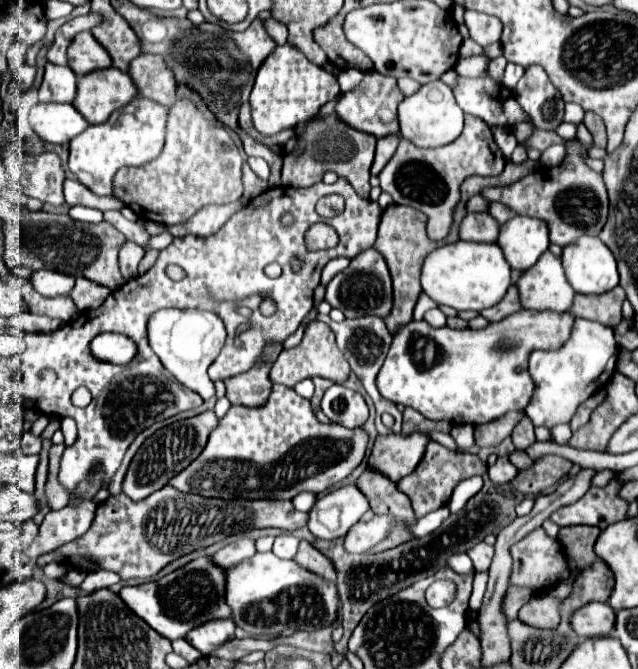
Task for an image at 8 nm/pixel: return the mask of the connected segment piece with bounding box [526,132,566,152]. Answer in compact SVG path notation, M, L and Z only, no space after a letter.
M534 132L526 146L534 146L534 148L538 148L538 150L542 152L542 150L546 150L546 148L552 146L552 144L566 144L566 140L562 140L562 138L560 138L558 134L554 134L554 132Z

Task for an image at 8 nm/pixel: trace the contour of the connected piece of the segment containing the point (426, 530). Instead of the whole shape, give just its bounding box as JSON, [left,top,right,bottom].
[406,506,450,538]

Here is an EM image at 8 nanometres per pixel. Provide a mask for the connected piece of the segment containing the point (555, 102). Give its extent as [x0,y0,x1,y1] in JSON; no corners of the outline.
[514,66,562,130]

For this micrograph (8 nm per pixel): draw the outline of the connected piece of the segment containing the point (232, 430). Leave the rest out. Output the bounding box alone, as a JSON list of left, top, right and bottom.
[170,384,368,500]

